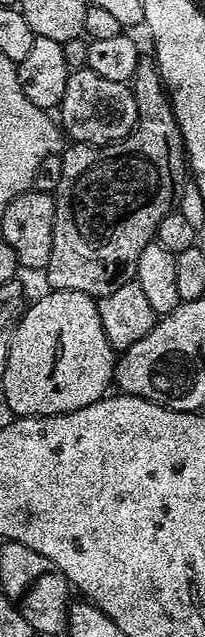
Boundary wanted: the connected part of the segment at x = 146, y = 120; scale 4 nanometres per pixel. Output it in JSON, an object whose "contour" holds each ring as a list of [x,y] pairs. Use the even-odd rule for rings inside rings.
{"contour":[[[138,58],[131,88],[135,105],[138,106],[138,117],[133,131],[125,139],[105,146],[73,141],[60,152],[63,177],[55,192],[57,204],[51,257],[43,269],[48,286],[54,291],[78,291],[84,295],[100,297],[115,293],[119,285],[130,282],[137,273],[139,253],[143,253],[143,249],[154,242],[159,221],[163,221],[167,213],[175,210],[187,186],[185,142],[179,133],[167,88],[152,58]]]}

